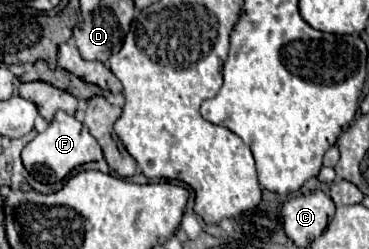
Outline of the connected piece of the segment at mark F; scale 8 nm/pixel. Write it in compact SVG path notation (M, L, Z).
M57 112L55 118L51 120L49 128L41 134L37 134L25 148L23 148L23 164L25 168L39 180L45 184L55 184L59 180L63 180L73 168L85 164L85 162L93 162L93 160L103 160L103 152L99 142L89 134L89 130L75 120L75 116L69 116L65 112Z

